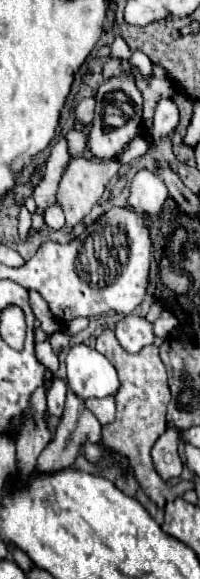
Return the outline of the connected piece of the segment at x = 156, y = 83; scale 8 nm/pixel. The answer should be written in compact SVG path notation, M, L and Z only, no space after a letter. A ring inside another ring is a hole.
M136 78L136 86L138 90L142 92L142 98L144 98L144 118L142 118L142 132L146 134L146 142L152 146L154 142L154 136L152 136L152 116L154 116L154 110L156 110L156 104L162 100L162 98L172 98L174 96L174 86L168 78Z

